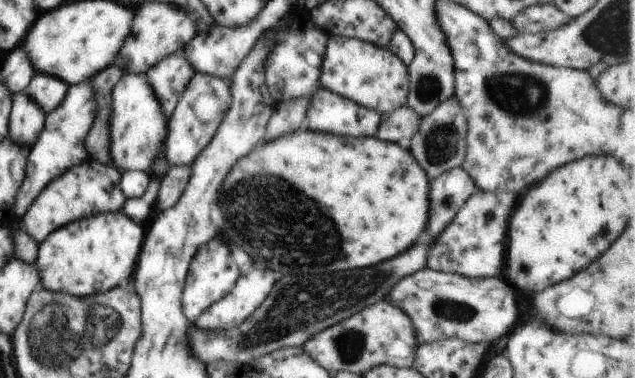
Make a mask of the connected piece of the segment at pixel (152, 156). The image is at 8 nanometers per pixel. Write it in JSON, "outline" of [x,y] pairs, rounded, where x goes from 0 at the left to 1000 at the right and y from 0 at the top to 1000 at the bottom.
{"outline":[[[230,196],[192,201],[173,254],[176,286],[170,349],[175,439],[189,458],[219,450],[236,460],[246,418],[255,413],[258,365],[263,360],[265,312],[257,304],[252,265],[231,214]]]}

